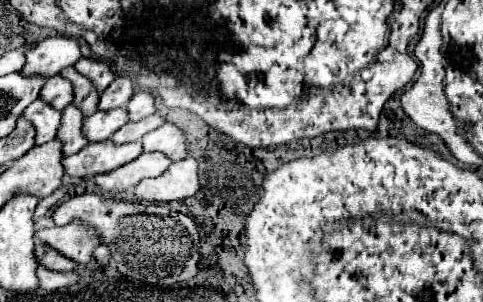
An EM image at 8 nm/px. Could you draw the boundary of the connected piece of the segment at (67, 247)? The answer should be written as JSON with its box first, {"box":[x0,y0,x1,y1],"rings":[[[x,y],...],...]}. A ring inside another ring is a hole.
{"box":[35,224,99,264],"rings":[[[69,224],[67,228],[35,228],[35,238],[77,264],[87,264],[91,260],[93,248],[99,246],[99,240],[95,240],[95,236],[87,236],[79,224]]]}

